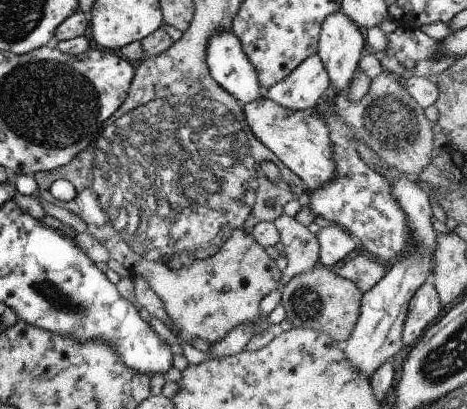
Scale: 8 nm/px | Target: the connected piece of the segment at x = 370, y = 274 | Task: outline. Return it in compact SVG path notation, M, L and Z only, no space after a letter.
M364 251L361 255L356 255L348 261L344 261L342 266L335 269L336 275L352 281L363 294L368 291L386 273L385 264L376 261L373 256Z

